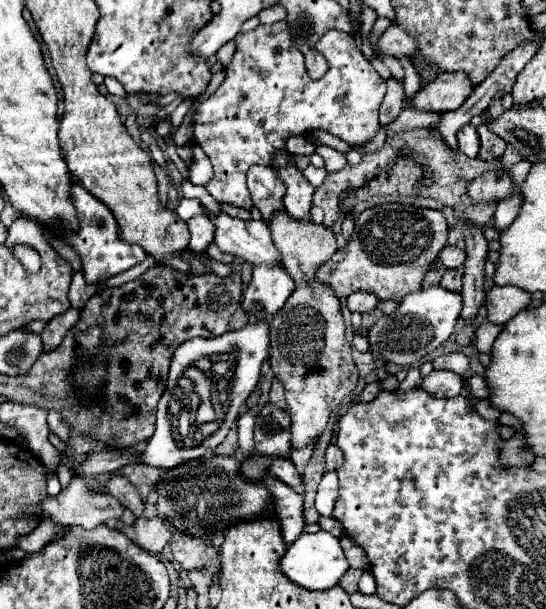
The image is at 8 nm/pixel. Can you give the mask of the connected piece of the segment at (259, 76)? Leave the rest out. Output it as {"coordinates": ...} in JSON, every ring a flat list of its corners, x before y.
{"coordinates":[[286,21,274,25,258,25,254,31,240,33,234,41,236,51,230,61,230,71,226,67,224,83,218,87,216,93,200,101,192,115,194,141,202,147,202,151,214,165,214,177,206,185,206,189,218,203,252,209,254,203,246,187,246,173,250,165,270,165,278,151,286,151,286,139,292,135,308,135,322,129,350,145,364,145,380,129,378,109,386,93,386,81,374,71,374,67,362,55,358,43,350,35,332,29,320,39,318,51,324,53,330,63,328,73,320,81,312,81,308,77,304,55,294,47]]}

